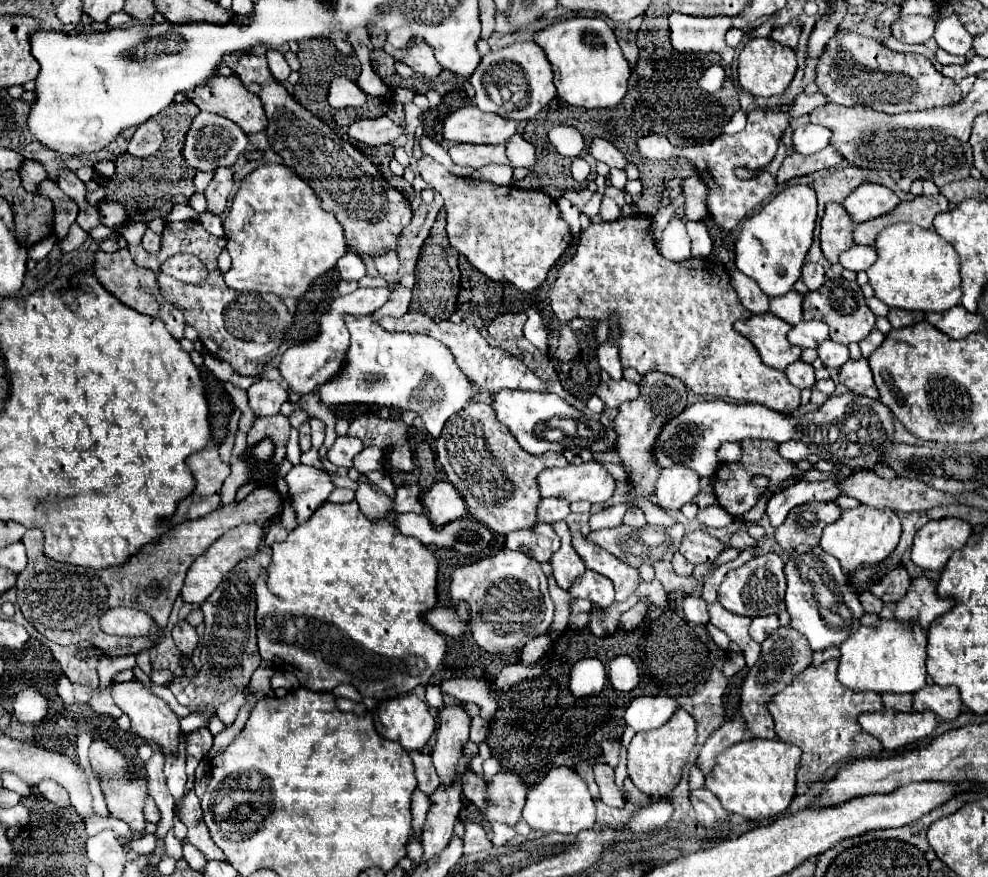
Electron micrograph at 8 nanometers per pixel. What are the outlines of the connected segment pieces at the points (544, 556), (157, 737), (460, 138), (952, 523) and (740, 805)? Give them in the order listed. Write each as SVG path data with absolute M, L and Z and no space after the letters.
M538 523L534 529L520 529L514 533L506 533L506 547L514 551L522 551L536 561L548 561L554 551L560 547L560 537L554 527L548 523Z
M128 681L128 683L114 683L112 685L112 699L114 703L130 717L132 729L150 745L158 745L164 755L174 753L174 745L178 745L180 737L180 725L178 715L168 707L166 701L152 695L140 681Z
M466 105L450 113L444 121L444 139L450 143L506 143L518 129L518 121L484 113L476 105Z
M958 517L928 521L914 537L912 563L924 571L938 571L954 551L966 545L970 535L972 527L966 521L958 521Z
M748 739L736 743L716 757L716 765L712 775L706 779L706 787L720 799L722 807L730 813L744 815L746 819L772 819L784 813L792 803L798 765L798 747L782 743L778 739Z

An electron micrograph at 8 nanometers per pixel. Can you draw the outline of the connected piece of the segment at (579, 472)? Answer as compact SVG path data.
M596 461L566 465L564 469L546 469L538 475L540 497L562 497L568 503L590 501L604 503L614 493L614 479Z

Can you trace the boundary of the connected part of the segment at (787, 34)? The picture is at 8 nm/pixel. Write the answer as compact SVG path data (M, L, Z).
M784 25L784 27L774 27L772 29L772 33L770 33L770 37L774 39L774 41L778 41L780 45L786 45L786 47L796 47L796 43L798 43L798 27L796 25Z

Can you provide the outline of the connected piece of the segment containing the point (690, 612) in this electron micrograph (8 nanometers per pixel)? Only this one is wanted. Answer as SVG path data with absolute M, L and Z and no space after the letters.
M686 597L683 602L683 611L686 619L692 623L705 625L709 622L707 604L701 598Z

